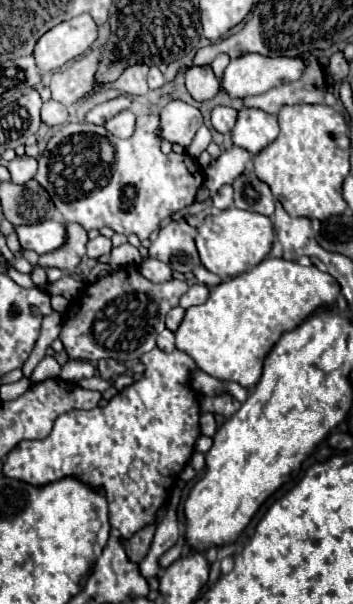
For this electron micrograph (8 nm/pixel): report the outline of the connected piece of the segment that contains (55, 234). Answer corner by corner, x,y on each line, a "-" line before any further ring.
45,220
31,226
19,226
19,242
23,248
35,250
37,254
47,254
65,244
65,222

